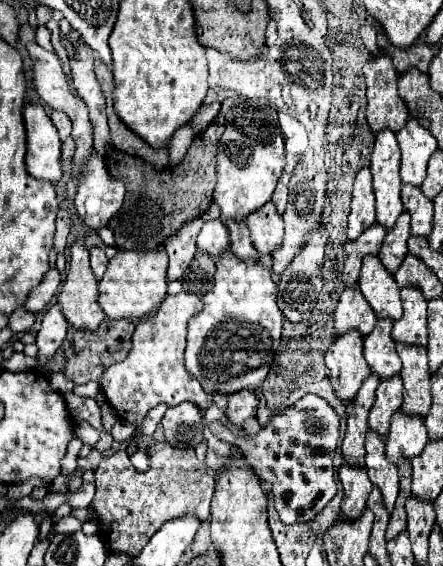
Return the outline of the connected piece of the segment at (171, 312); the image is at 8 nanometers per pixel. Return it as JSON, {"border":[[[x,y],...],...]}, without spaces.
{"border":[[[181,292],[177,296],[167,296],[149,320],[137,324],[129,356],[123,362],[107,368],[107,372],[103,372],[99,380],[101,390],[105,390],[107,402],[115,408],[121,420],[137,424],[157,404],[177,406],[181,402],[193,402],[201,410],[211,406],[211,396],[205,390],[201,390],[199,380],[195,380],[183,364],[187,322],[189,318],[199,314],[201,308],[203,302],[199,296]]]}

